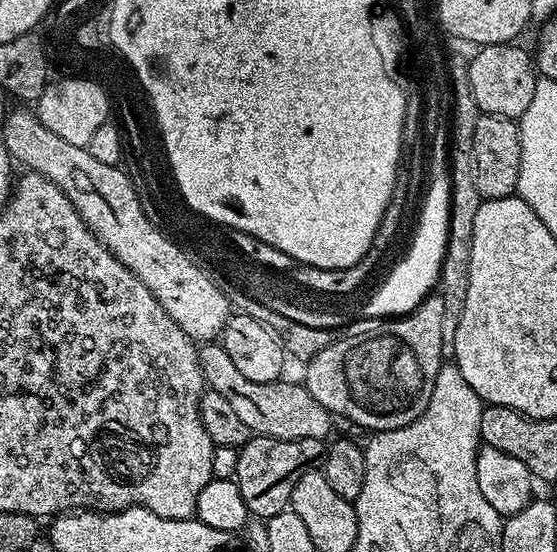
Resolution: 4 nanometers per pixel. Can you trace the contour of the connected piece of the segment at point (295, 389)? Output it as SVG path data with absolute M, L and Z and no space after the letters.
M208 343L202 349L202 364L204 366L204 383L208 389L218 391L218 395L224 396L230 402L230 407L234 407L234 412L242 419L242 423L246 423L246 427L253 433L262 437L273 437L274 439L286 439L287 441L297 441L298 439L324 439L327 438L327 433L332 429L332 421L334 422L333 414L326 411L326 407L322 407L322 403L318 403L318 399L314 399L314 395L310 395L310 391L304 388L303 384L287 379L279 381L271 381L270 383L254 383L254 379L246 379L246 375L242 375L242 371L238 371L238 367L234 367L234 363L230 360L230 355L226 355L223 344Z

